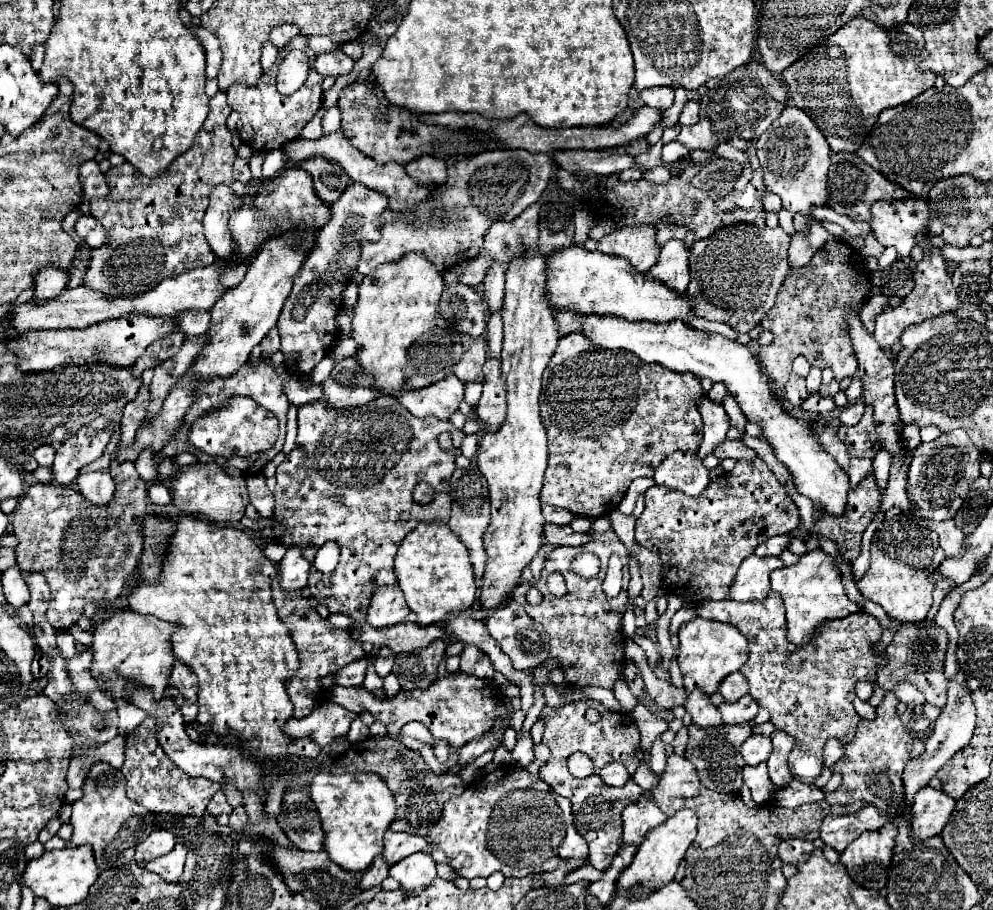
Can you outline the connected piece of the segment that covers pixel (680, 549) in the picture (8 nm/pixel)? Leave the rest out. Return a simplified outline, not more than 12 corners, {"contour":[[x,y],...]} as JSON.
{"contour":[[762,460],[698,496],[652,486],[636,542],[662,588],[728,600],[742,560],[800,524]]}

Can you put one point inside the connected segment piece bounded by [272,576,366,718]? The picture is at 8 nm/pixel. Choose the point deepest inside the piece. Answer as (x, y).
(322, 651)

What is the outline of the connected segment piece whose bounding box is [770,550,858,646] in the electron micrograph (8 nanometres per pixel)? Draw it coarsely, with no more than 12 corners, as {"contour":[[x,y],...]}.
{"contour":[[822,550],[774,570],[786,638],[806,646],[824,622],[858,612]]}

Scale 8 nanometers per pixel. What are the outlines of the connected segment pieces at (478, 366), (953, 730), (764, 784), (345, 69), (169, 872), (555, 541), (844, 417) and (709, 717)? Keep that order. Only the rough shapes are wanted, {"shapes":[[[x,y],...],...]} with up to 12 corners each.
{"shapes":[[[462,340],[464,354],[454,366],[462,382],[482,382],[486,340]],[[962,668],[922,756],[904,768],[904,804],[962,750],[976,708]],[[766,762],[744,766],[744,784],[752,800],[764,804],[774,786]],[[342,50],[320,54],[314,70],[322,76],[344,76],[354,60]],[[178,842],[170,854],[146,862],[144,868],[164,880],[178,880],[186,846]],[[544,524],[544,538],[552,546],[578,546],[590,536],[570,526]],[[862,400],[846,406],[838,422],[856,426],[864,412]],[[692,690],[684,704],[700,728],[722,726],[718,706],[704,692]]]}

